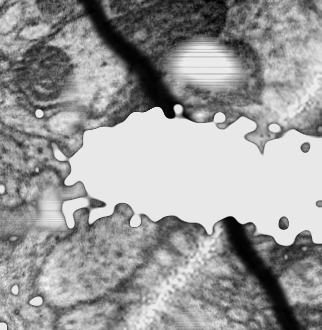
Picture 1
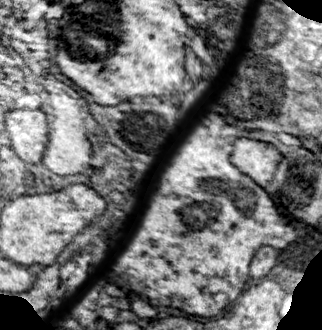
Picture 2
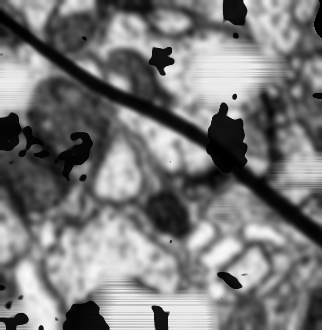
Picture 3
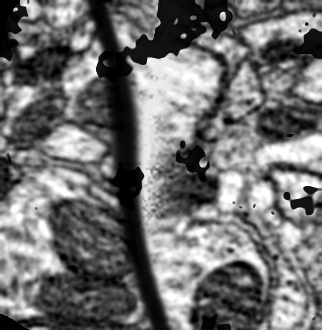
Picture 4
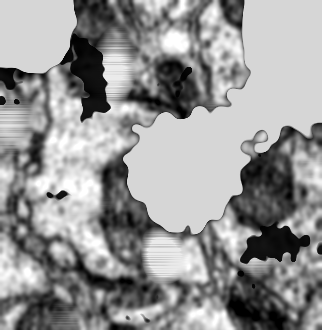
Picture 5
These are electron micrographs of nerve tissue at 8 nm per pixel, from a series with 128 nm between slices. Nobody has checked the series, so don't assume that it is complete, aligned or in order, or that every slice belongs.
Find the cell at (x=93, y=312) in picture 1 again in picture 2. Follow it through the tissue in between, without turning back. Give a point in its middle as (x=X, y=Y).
(x=2, y=273)

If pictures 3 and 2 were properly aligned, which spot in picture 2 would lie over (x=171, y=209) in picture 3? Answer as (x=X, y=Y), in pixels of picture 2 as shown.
(x=141, y=145)

